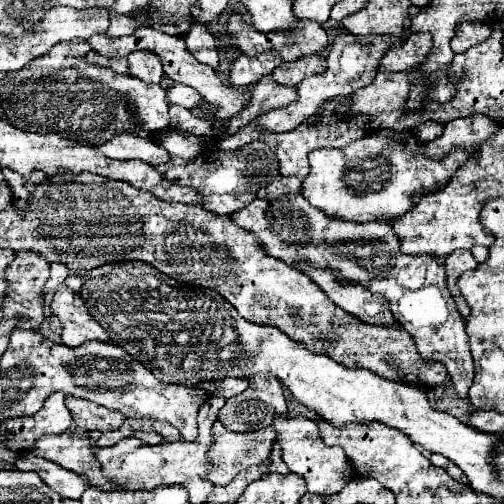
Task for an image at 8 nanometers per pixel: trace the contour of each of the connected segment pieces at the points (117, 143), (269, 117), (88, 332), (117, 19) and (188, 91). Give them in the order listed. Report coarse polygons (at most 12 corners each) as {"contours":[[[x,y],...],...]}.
{"contours":[[[114,133],[92,145],[110,159],[162,165],[164,147],[136,133]],[[340,35],[326,69],[300,83],[296,103],[258,115],[262,131],[292,131],[336,95],[372,83],[402,37]],[[72,289],[54,293],[50,313],[62,323],[62,343],[110,341]],[[110,11],[110,37],[130,35],[138,25],[130,15]],[[172,83],[166,89],[170,103],[186,109],[204,105],[192,87]]]}

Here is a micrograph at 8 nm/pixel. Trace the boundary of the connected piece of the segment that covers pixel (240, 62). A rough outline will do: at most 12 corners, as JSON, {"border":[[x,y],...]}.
{"border":[[278,51],[240,55],[228,81],[244,89],[280,65]]}

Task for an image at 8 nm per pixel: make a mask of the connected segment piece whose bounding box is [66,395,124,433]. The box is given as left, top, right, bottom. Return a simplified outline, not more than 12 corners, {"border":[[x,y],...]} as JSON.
{"border":[[66,397],[80,431],[114,431],[124,415]]}

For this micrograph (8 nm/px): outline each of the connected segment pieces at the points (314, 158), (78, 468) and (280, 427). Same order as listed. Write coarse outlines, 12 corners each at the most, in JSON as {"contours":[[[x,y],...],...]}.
{"contours":[[[376,129],[308,155],[300,193],[332,219],[396,219],[470,159]],[[50,435],[34,455],[84,473],[88,485],[112,491],[88,437]],[[276,415],[282,461],[310,493],[332,495],[354,477],[308,417]]]}

